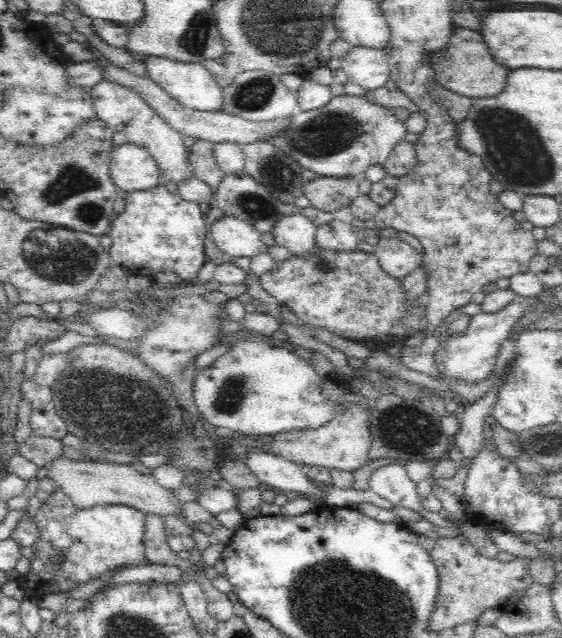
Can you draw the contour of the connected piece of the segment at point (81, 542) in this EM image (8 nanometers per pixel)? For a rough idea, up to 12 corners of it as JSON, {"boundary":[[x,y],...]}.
{"boundary":[[60,486],[34,517],[27,597],[148,562],[146,514],[79,508]]}

